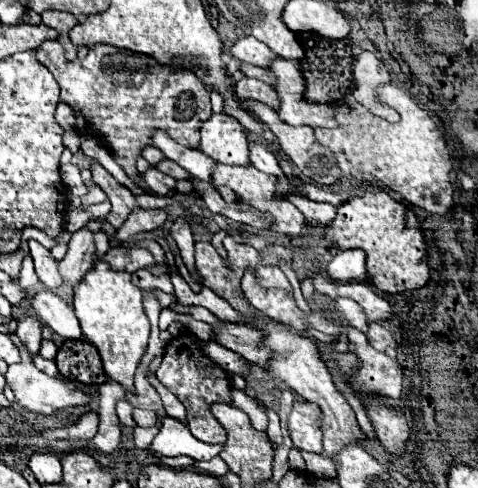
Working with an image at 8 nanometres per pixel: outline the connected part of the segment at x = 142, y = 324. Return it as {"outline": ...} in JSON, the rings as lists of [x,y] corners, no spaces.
{"outline":[[[96,263],[74,291],[74,311],[84,337],[102,357],[106,377],[120,383],[128,393],[134,393],[134,373],[146,353],[150,323],[142,309],[142,293],[132,285],[130,275],[108,269],[106,263]]]}

